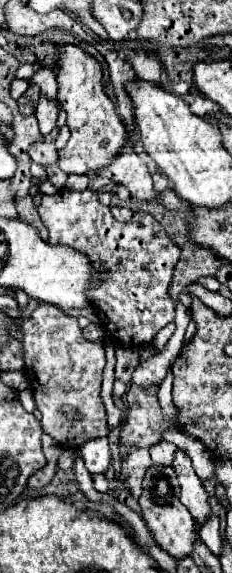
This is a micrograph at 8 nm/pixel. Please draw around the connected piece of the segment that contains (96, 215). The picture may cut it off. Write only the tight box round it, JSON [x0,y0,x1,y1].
[38,189,180,347]

